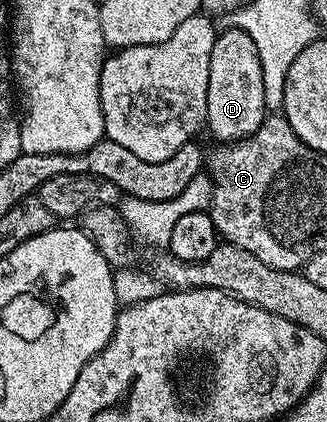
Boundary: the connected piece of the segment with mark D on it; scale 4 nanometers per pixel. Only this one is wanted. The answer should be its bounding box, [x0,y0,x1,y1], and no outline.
[206,25,268,144]

